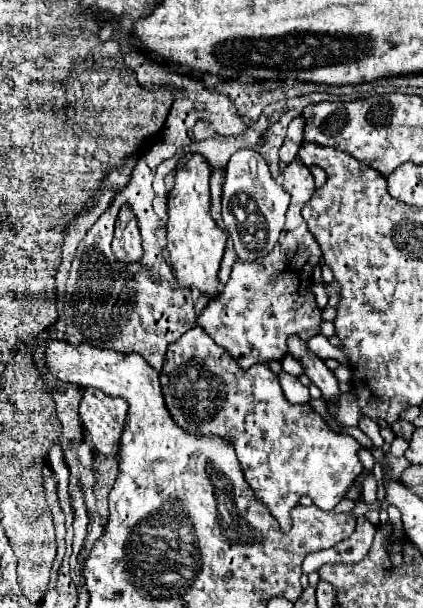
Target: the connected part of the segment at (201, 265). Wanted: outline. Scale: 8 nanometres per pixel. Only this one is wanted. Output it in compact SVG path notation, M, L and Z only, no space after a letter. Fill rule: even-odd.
M199 154L187 158L187 162L175 172L175 188L169 194L169 222L167 222L167 250L175 270L175 278L181 288L197 288L211 298L219 296L219 266L225 252L227 234L215 224L209 214L209 176L211 168Z

